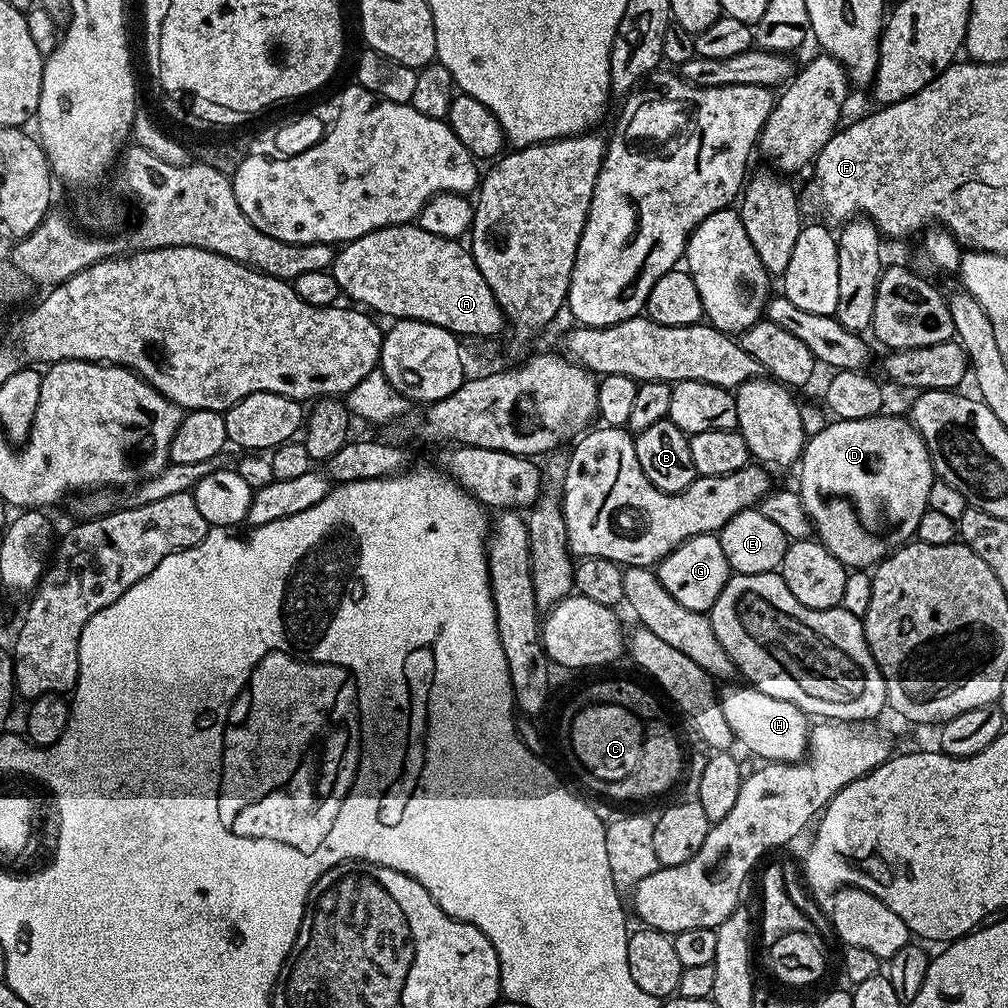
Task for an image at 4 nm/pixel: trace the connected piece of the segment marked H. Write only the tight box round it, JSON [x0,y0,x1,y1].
[720,686,810,764]

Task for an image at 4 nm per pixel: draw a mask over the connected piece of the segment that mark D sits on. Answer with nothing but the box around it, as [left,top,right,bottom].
[798,414,934,570]

